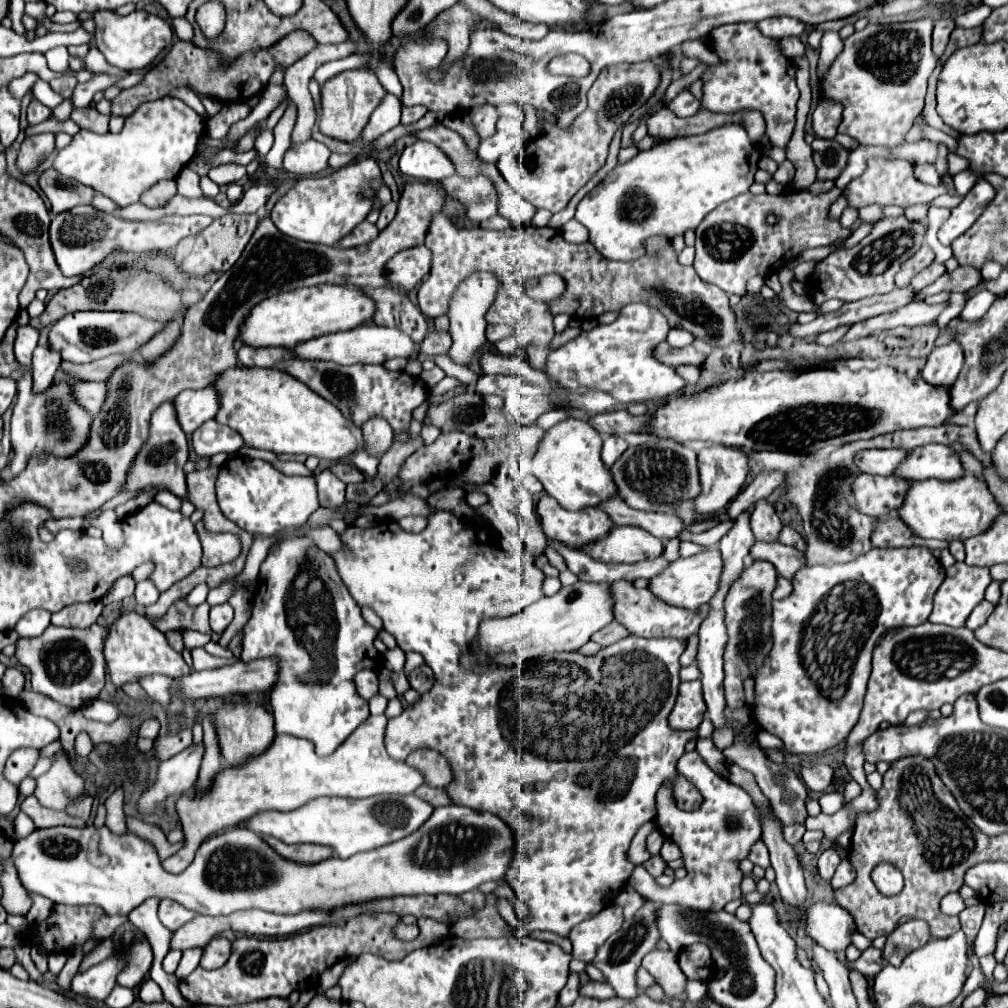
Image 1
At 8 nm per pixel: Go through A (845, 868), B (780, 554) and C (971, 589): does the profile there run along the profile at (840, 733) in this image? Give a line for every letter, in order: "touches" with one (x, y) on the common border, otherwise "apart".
A: apart
B: touches (797, 571)
C: touches (935, 593)

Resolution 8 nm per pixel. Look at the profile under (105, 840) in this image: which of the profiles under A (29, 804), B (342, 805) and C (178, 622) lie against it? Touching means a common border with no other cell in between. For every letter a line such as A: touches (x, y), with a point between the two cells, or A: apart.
A: touches (61, 825)
B: touches (385, 844)
C: apart

